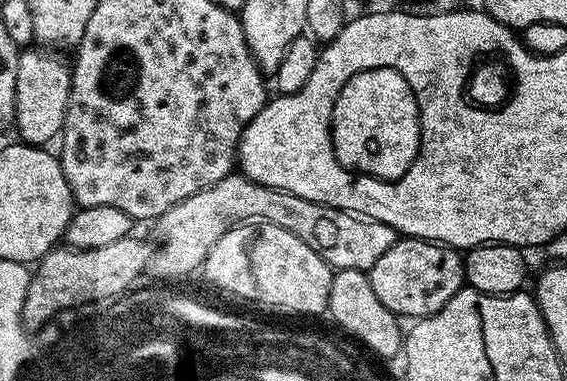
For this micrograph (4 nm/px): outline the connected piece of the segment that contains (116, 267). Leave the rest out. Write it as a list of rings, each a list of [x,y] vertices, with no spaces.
[[[136,236],[114,240],[114,244],[106,244],[106,248],[60,249],[49,250],[35,263],[25,296],[28,306],[32,306],[32,302],[52,302],[52,310],[61,314],[62,311],[71,310],[81,304],[111,300],[137,285],[136,277],[143,272],[144,265],[148,262],[148,246],[139,242]]]

